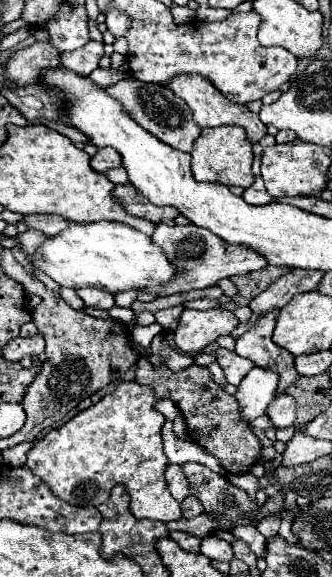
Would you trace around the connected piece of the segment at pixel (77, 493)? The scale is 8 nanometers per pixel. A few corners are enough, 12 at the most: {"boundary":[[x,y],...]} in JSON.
{"boundary":[[123,381],[49,431],[27,467],[71,505],[123,483],[137,519],[181,519],[165,417]]}

